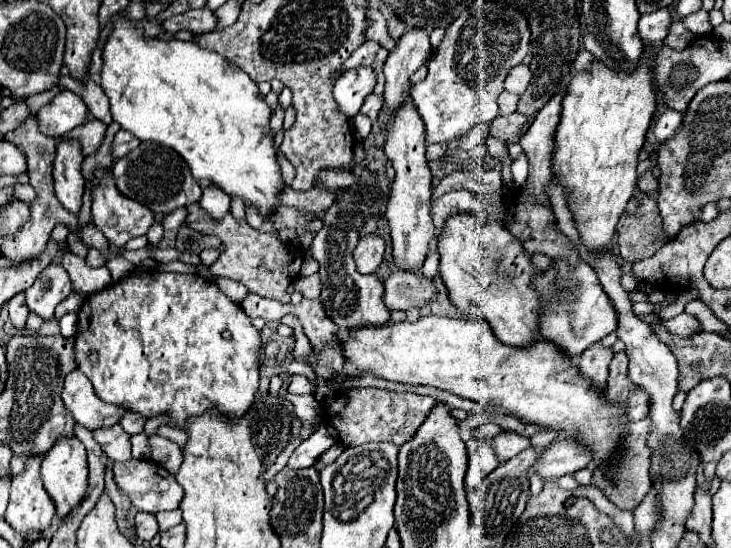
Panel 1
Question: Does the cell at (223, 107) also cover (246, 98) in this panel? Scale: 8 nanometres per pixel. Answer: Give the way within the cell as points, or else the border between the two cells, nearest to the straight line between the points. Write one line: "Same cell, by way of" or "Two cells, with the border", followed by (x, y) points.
Same cell, by way of (235, 105)

